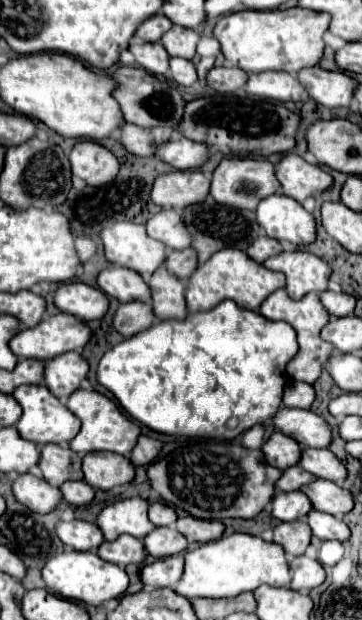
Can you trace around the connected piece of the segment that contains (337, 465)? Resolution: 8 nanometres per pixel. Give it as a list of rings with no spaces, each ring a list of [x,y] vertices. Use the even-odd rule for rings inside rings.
[[[302,449],[300,467],[304,467],[308,473],[328,479],[328,481],[342,481],[346,477],[346,467],[328,451],[328,449]]]

